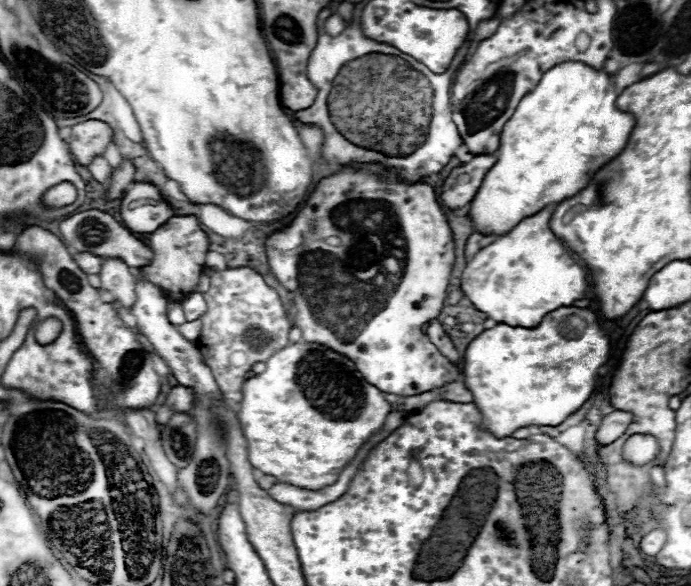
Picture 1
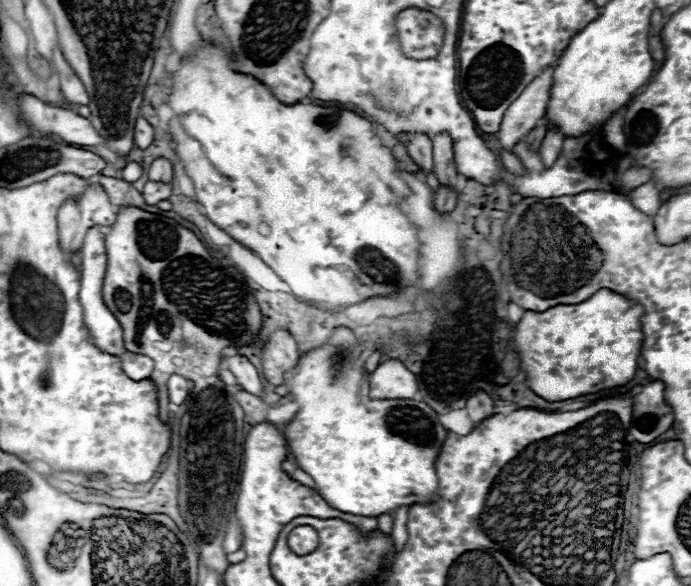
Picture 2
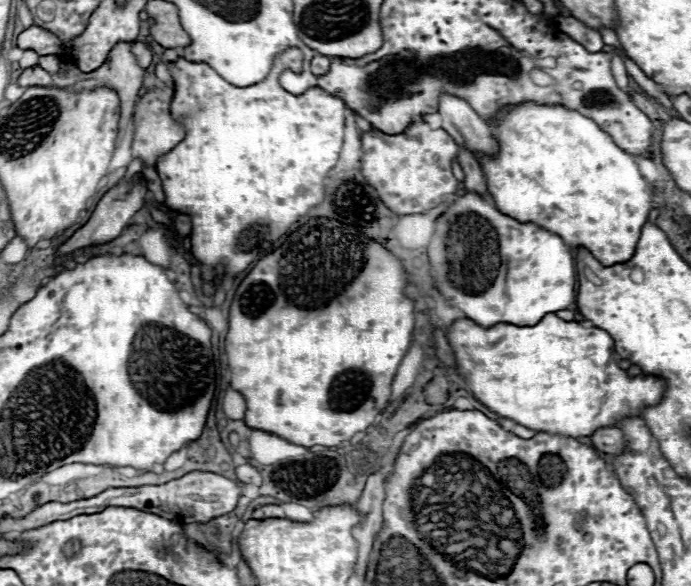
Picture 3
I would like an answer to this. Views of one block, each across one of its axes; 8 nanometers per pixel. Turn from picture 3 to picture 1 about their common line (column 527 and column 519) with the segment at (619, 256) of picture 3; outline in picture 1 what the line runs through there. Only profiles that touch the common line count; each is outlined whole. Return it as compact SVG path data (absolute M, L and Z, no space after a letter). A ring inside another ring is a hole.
M572 60L552 66L502 128L498 160L470 202L474 228L502 236L544 206L584 190L588 178L622 152L636 124L632 114L616 108L618 94L614 78L604 68L594 70Z

